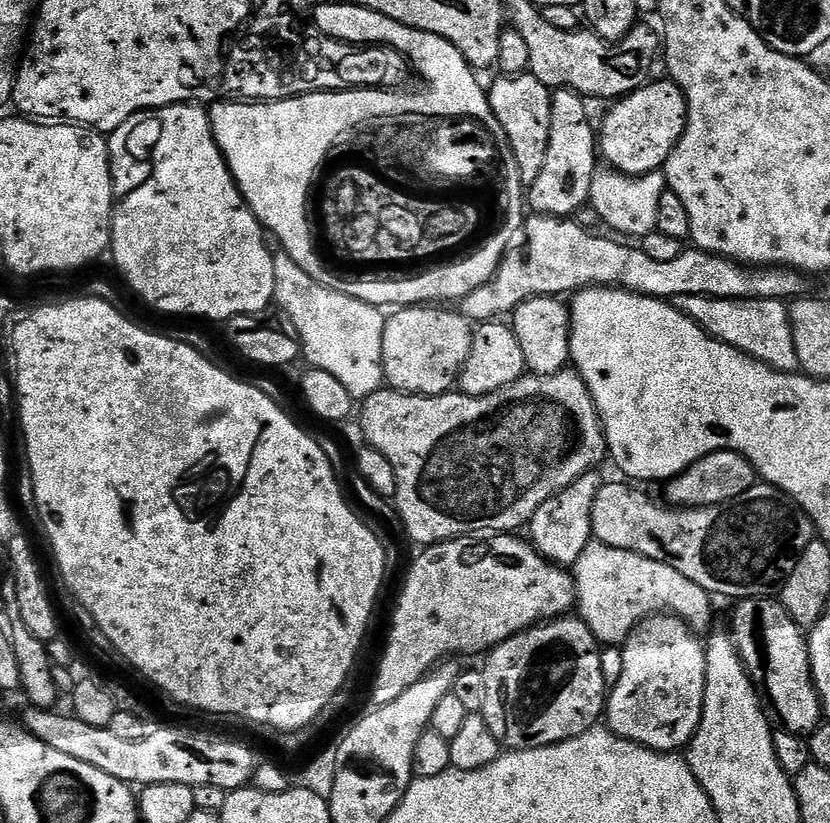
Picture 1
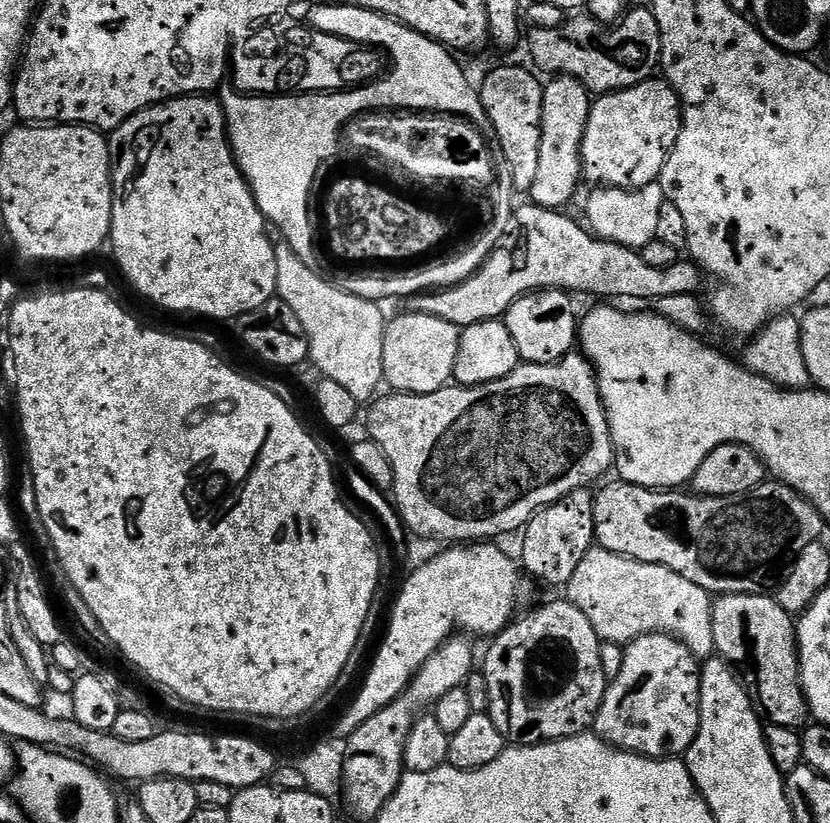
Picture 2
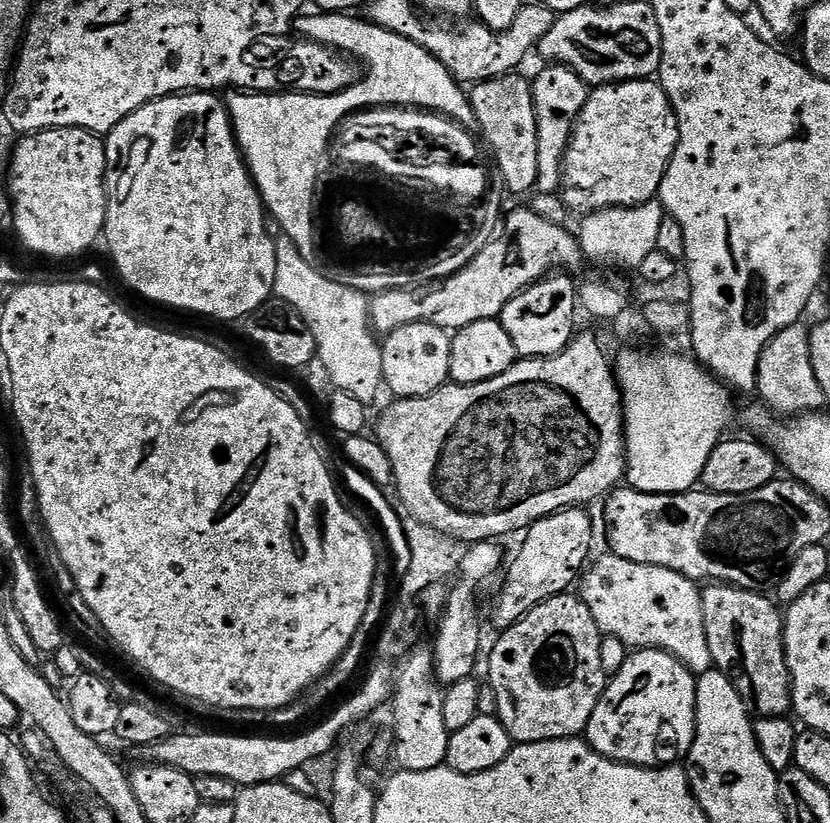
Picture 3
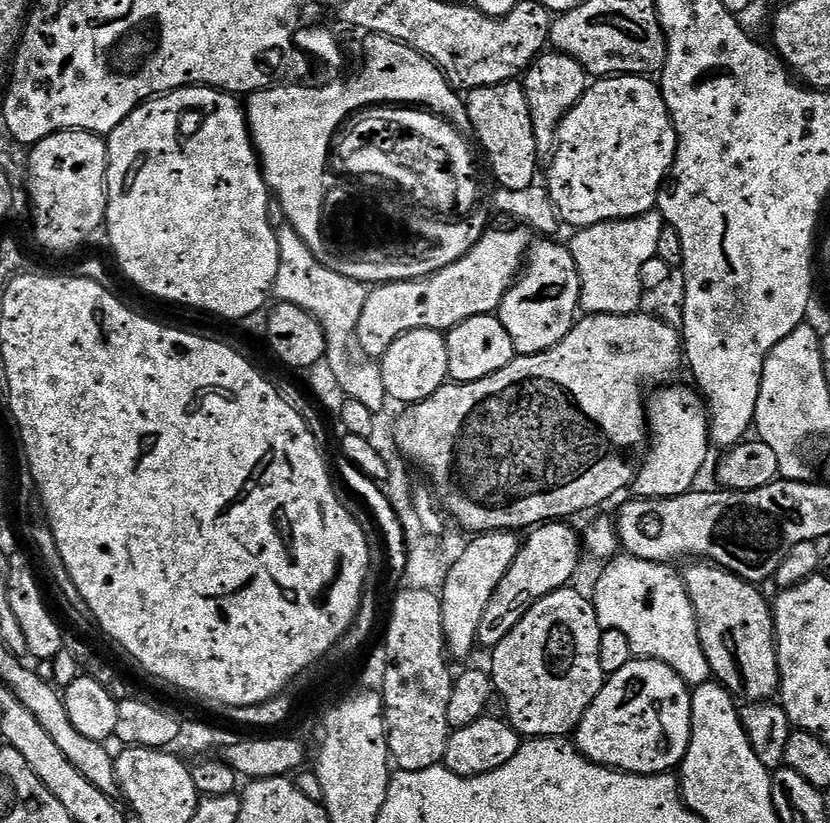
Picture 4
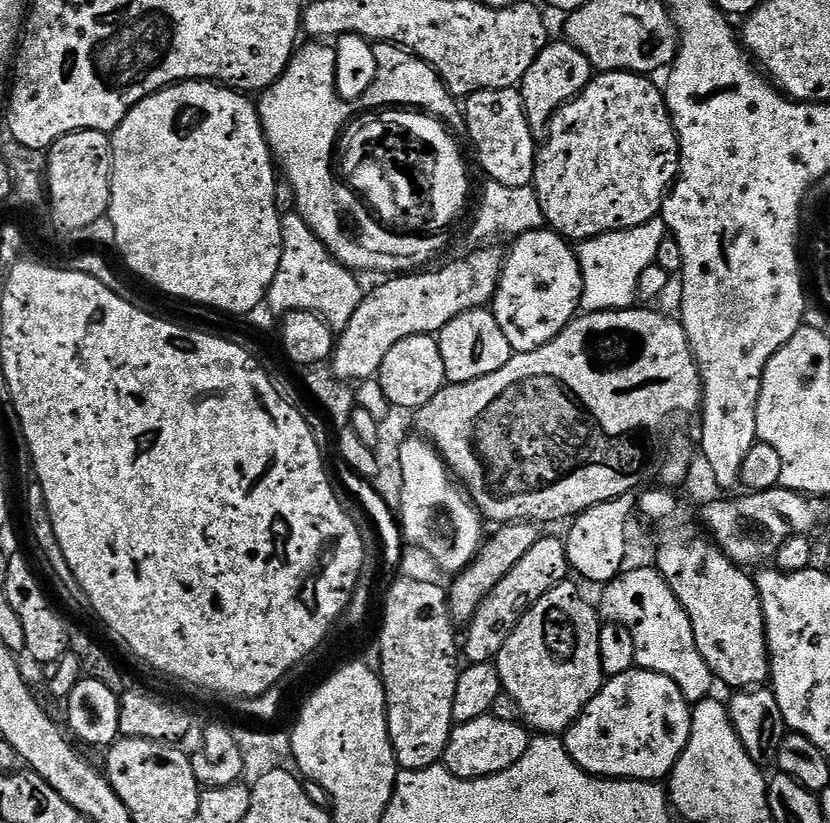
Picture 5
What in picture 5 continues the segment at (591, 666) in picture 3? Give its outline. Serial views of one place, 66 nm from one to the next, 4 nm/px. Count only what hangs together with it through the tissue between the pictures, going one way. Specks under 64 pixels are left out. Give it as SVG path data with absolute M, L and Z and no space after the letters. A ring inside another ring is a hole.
M572 583L554 586L533 604L494 661L503 695L518 702L521 721L536 734L567 732L606 683L598 650L601 617L579 596L579 586Z

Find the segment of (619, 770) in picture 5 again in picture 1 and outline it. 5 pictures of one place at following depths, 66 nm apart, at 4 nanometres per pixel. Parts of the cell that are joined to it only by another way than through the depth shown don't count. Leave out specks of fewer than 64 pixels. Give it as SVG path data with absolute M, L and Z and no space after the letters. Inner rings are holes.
M667 614L647 616L641 624L634 626L634 630L622 645L622 678L618 678L618 682L611 685L606 696L606 727L608 731L613 732L615 736L621 736L623 740L632 740L635 744L642 745L643 748L653 748L655 752L676 754L687 749L688 745L692 743L692 736L696 732L696 727L700 724L702 710L704 709L704 691L706 690L706 654L704 649L705 645L702 643L701 637L688 627L686 621L680 620L676 616Z

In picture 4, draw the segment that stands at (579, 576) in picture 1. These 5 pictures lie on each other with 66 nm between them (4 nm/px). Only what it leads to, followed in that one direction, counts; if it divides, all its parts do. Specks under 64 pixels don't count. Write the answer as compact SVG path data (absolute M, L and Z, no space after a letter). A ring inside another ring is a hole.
M627 554L617 555L601 568L604 569L596 580L596 589L590 592L590 599L598 614L601 629L609 628L626 634L633 657L666 662L666 666L670 666L670 670L677 672L689 686L709 683L712 676L710 662L706 662L706 654L698 638L698 622L694 614L694 606L690 602L690 594L684 585L683 575L679 571L675 572L675 567Z

